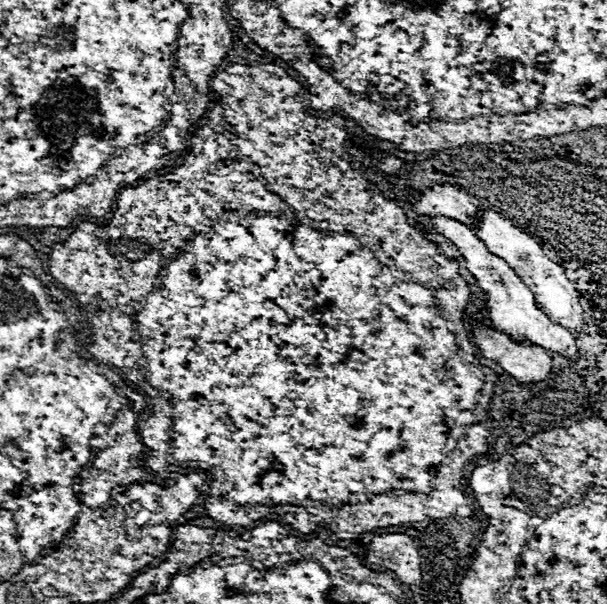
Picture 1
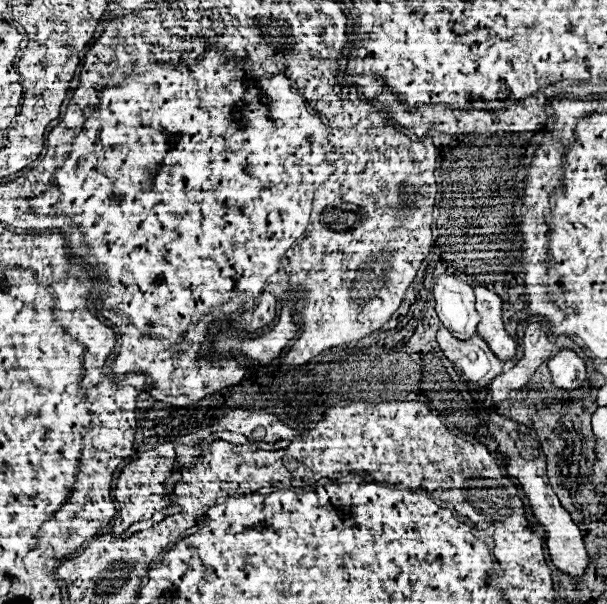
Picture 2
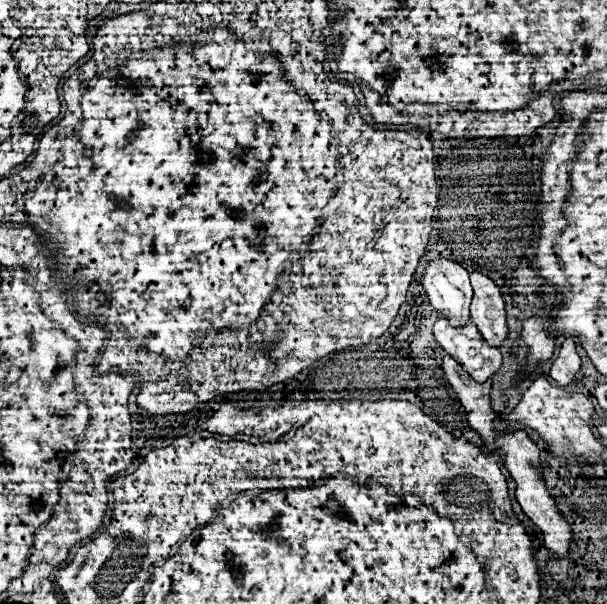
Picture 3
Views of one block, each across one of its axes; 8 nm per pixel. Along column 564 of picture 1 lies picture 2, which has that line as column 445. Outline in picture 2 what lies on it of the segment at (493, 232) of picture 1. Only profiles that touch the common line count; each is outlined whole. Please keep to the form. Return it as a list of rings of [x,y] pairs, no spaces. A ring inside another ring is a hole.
[[[442,274],[434,286],[436,312],[440,322],[460,340],[476,336],[476,326],[480,322],[478,312],[474,310],[474,288],[460,280],[458,276]]]

